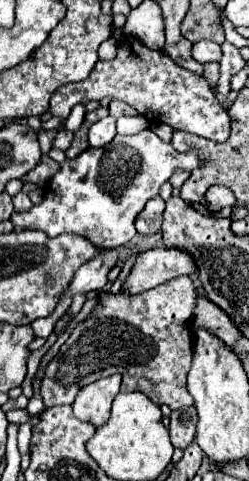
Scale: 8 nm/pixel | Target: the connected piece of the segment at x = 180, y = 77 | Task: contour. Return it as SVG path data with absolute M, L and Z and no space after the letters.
M127 37L123 43L119 43L117 55L113 59L107 61L99 59L85 81L63 85L51 97L51 113L67 119L73 105L77 103L85 105L89 101L101 101L105 97L119 99L131 105L149 121L161 119L161 123L169 123L175 129L197 133L217 143L229 137L231 119L223 109L223 105L213 95L213 91L209 89L209 83L203 77L177 65L171 57L167 57L167 53L149 49L137 37Z

